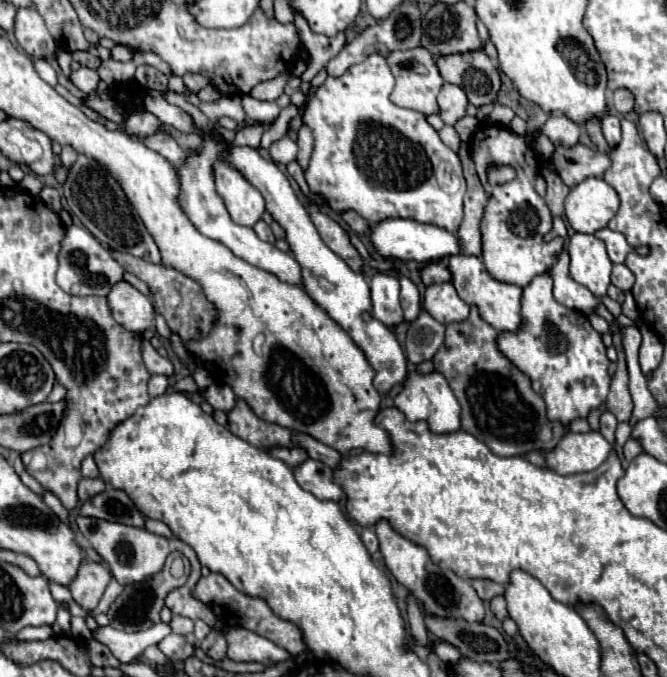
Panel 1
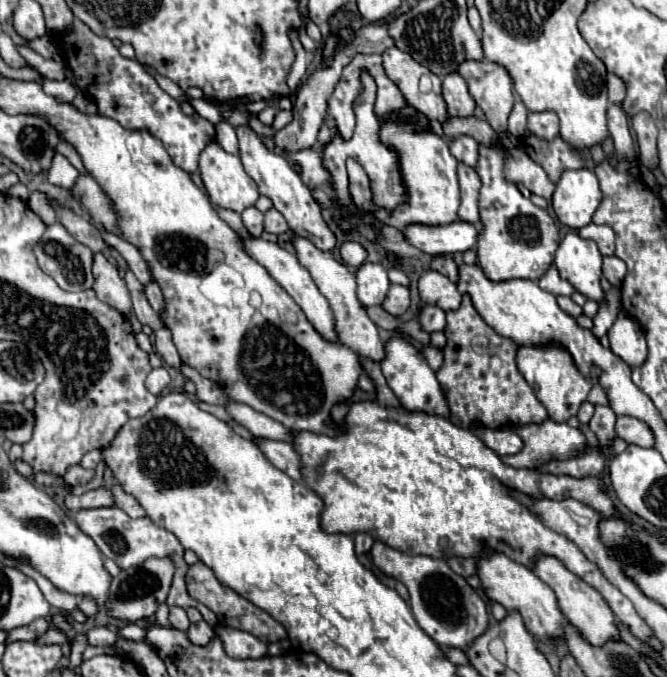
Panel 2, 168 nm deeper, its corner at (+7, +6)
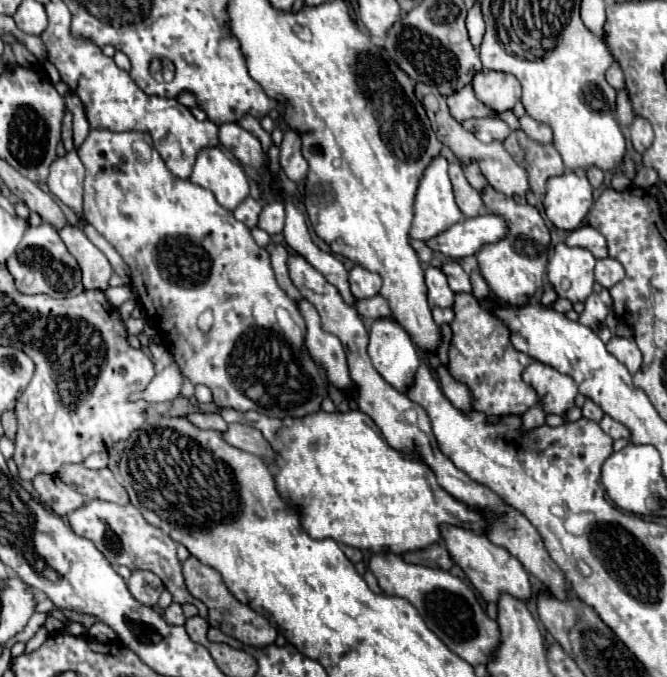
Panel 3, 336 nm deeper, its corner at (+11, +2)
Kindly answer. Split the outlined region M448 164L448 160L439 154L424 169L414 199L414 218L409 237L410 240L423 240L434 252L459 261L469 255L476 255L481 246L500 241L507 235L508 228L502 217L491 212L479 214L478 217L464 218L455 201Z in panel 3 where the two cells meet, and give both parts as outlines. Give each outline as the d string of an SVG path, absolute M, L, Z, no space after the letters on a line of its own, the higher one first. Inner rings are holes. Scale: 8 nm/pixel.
M439 154L424 169L414 199L414 218L409 231L410 240L423 240L427 243L432 237L446 231L464 218L455 201L454 191L448 175L448 164L448 160Z
M488 213L478 217L463 218L446 231L439 233L427 244L448 259L461 260L476 255L481 246L500 241L508 233L507 223L499 215Z

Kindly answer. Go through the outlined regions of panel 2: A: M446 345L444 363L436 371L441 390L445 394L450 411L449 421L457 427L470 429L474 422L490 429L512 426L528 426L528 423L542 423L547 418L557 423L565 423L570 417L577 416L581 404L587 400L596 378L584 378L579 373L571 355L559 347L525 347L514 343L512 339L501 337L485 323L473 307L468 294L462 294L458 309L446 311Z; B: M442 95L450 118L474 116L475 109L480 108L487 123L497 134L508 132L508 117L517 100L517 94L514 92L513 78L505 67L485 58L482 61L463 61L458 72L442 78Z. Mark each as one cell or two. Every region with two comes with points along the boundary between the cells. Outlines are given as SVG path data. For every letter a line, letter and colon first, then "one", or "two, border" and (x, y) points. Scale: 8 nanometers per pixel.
A: two, border (520, 346), (516, 352), (516, 366), (524, 380), (532, 388), (548, 417)
B: two, border (458, 72), (465, 81), (468, 91), (478, 107)

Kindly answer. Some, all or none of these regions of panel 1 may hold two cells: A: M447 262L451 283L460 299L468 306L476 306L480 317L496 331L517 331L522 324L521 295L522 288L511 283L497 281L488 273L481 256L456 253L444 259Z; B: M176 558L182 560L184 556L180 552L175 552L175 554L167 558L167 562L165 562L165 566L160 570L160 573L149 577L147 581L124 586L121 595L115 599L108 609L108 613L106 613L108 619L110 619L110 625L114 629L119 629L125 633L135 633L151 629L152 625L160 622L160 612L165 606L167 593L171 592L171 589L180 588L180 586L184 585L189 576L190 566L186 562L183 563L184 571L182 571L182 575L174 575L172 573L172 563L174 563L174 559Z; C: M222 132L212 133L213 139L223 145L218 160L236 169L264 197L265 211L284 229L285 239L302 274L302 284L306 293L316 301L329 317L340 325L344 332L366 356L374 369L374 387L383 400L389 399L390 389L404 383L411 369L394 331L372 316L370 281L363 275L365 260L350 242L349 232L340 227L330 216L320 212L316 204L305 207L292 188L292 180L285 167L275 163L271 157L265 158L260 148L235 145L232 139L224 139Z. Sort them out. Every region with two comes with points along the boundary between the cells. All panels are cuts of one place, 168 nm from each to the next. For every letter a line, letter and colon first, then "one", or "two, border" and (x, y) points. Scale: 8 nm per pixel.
A: one
B: one
C: two, border (308, 207), (307, 212), (319, 237), (353, 270), (362, 274)

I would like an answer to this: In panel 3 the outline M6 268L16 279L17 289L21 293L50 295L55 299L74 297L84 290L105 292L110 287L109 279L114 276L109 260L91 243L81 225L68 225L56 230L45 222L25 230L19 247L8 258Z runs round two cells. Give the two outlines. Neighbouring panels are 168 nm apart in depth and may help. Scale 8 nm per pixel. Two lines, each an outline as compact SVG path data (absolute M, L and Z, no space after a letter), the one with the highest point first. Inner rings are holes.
M45 222L39 226L29 226L25 230L19 247L13 256L8 258L6 268L16 279L18 291L24 294L44 294L61 299L77 296L84 291L82 271L77 259L65 246L58 230Z
M68 225L58 232L71 255L77 259L77 264L82 271L84 290L105 292L110 287L109 279L114 276L111 264L105 254L91 243L81 225Z

